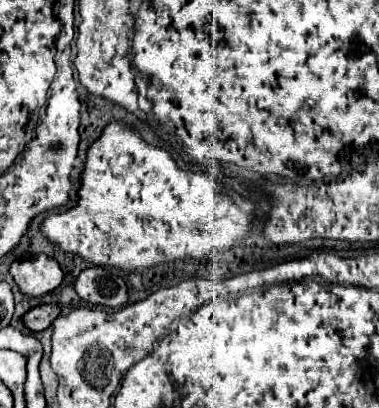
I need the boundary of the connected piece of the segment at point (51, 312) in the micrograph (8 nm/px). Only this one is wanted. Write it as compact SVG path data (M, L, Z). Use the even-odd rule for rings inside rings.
M49 303L49 305L37 305L33 309L29 309L25 315L23 315L23 323L29 331L43 331L47 329L57 317L59 317L61 309L59 305L55 303Z

